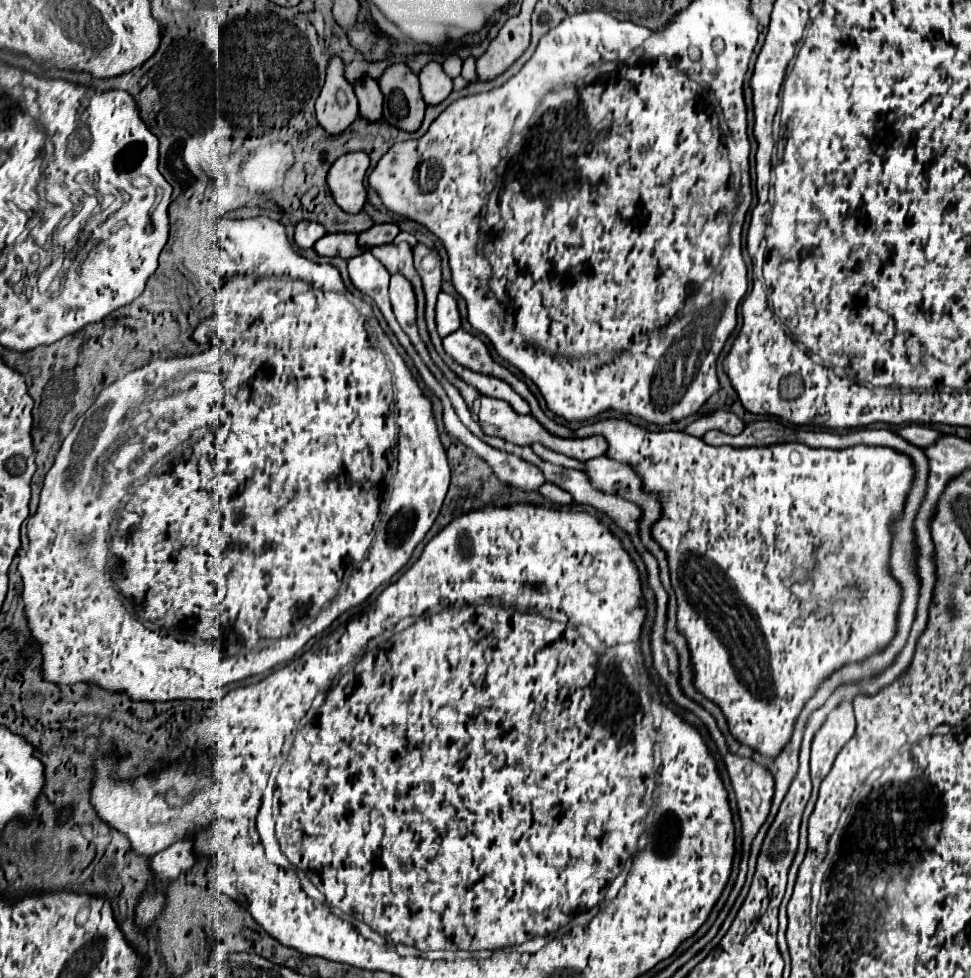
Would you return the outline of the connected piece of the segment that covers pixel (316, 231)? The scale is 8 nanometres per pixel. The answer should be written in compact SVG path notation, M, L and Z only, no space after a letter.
M302 220L302 222L296 224L294 242L296 242L298 248L312 248L316 244L316 240L320 240L324 234L326 234L326 230L324 230L322 224Z

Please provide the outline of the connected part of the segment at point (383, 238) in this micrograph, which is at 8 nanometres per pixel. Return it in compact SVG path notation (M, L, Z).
M374 224L372 228L364 230L358 234L358 244L362 248L372 248L376 244L372 242L384 242L384 244L390 244L396 236L398 236L400 228L398 224Z

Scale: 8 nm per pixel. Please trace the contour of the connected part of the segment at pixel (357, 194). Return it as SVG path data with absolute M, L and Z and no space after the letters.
M348 152L340 156L328 170L328 186L336 204L350 214L362 210L366 202L366 188L362 186L370 158L364 152Z

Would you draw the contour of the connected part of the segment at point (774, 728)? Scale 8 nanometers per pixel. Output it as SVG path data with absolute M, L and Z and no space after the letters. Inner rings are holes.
M460 328L446 336L442 344L446 354L464 368L508 382L530 404L532 416L550 434L560 438L604 436L608 442L608 458L632 466L632 470L642 482L642 490L646 494L658 496L662 514L652 526L652 538L668 556L670 578L676 590L676 628L688 644L692 684L698 692L702 692L704 688L704 696L722 710L730 734L740 744L746 744L772 760L778 758L792 738L794 724L802 708L818 692L820 684L828 680L832 672L836 672L848 660L862 662L870 654L880 654L896 636L902 586L890 575L888 568L892 546L890 528L896 520L902 518L906 498L916 478L916 466L908 454L902 454L894 448L864 444L844 450L810 448L802 442L780 442L762 448L708 446L702 438L688 436L686 432L651 432L626 420L602 420L582 426L578 430L570 430L556 424L540 410L528 386L514 374L510 374L504 366L494 362L486 344L480 338ZM672 528L678 528L678 534L672 534ZM812 548L818 548L820 564L816 570L814 560L810 558ZM808 578L814 580L812 593L817 599L800 605L800 602L792 600L790 586L794 582L806 582ZM848 582L858 582L858 586L862 588L860 600L854 604L854 608L844 604L828 604L830 600L842 598L840 588ZM812 614L816 614L816 618L826 618L828 614L834 614L834 618L830 622L822 622L822 626L810 626L814 619ZM844 620L848 620L852 626L846 642L840 640L840 624Z

